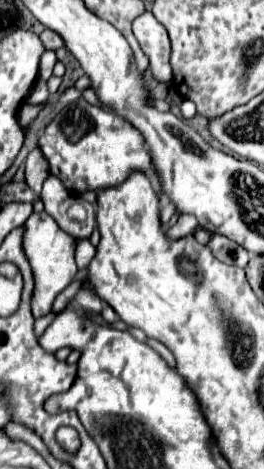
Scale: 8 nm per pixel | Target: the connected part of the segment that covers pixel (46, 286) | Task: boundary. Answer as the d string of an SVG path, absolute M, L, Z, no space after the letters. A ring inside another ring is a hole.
M45 211L33 212L24 226L26 226L24 250L30 260L34 282L36 282L34 296L32 296L32 314L40 318L52 310L58 292L62 292L76 278L76 262L74 262L76 240L64 230L60 230L56 221Z

